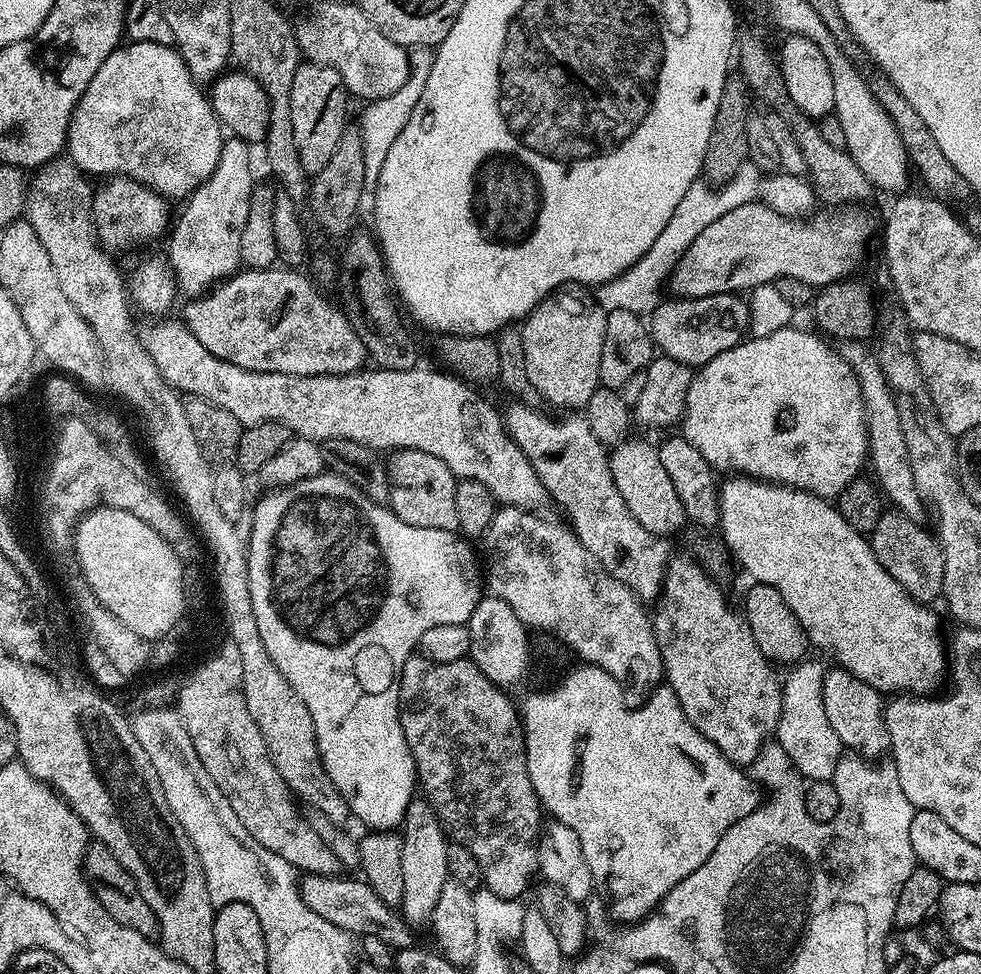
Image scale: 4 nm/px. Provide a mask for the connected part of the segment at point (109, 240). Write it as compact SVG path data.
M112 174L104 181L105 184L98 187L92 193L92 223L94 225L94 235L101 248L109 253L124 252L127 248L132 248L135 244L148 244L151 240L156 240L160 235L163 237L170 228L170 216L168 220L169 201L160 196L152 188L147 188L131 176Z

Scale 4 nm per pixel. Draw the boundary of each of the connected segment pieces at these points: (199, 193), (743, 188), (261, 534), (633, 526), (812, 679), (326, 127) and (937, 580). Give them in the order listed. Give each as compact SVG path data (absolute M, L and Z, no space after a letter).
M225 139L218 166L214 166L210 178L187 197L180 217L177 220L175 217L171 225L166 259L175 276L176 287L181 293L185 292L185 297L195 298L207 292L241 267L240 225L246 222L254 187L252 156L248 148L243 140Z
M745 162L738 170L738 174L731 176L722 185L713 186L704 178L695 180L690 186L690 190L686 190L682 202L678 202L678 206L674 206L674 214L670 218L670 222L666 222L662 234L658 234L658 238L654 238L654 246L650 246L650 250L646 250L646 254L642 254L642 258L638 258L620 276L599 285L594 292L596 301L607 313L622 309L637 314L651 313L654 301L657 299L656 291L663 284L665 287L674 266L682 258L682 254L688 249L690 242L694 242L694 238L698 238L698 234L702 234L702 230L706 230L706 226L710 226L710 222L722 217L734 206L748 204L757 199L760 195L761 179L762 173L752 163Z
M325 470L319 472L316 476L307 476L305 480L299 480L293 484L285 484L275 490L268 490L263 493L264 497L256 504L256 509L251 509L250 519L251 528L249 530L248 544L248 581L250 582L250 602L254 606L254 622L258 622L258 634L262 638L262 646L266 646L266 654L270 654L270 662L274 662L274 666L278 666L278 670L282 670L282 678L286 678L286 682L290 682L290 686L294 686L294 690L298 694L298 698L302 698L302 702L306 706L306 710L310 710L310 718L314 724L314 734L316 735L316 746L320 755L320 764L326 770L326 774L330 778L330 782L334 782L334 786L342 794L342 798L346 798L349 813L353 817L356 816L368 828L376 828L372 830L396 830L403 825L404 815L408 809L408 803L414 798L412 791L417 791L418 777L416 774L416 763L410 754L410 746L404 737L404 731L400 725L400 685L398 677L402 666L406 662L406 658L413 655L414 649L419 645L422 634L426 634L426 630L430 630L433 626L444 626L450 624L467 625L470 614L474 614L474 606L478 606L478 602L482 599L482 568L478 563L478 556L472 553L472 548L467 539L461 538L456 532L447 532L446 530L430 530L422 526L410 526L406 522L402 522L402 518L398 518L393 514L392 509L385 506L381 501L371 500L358 486L354 486L345 476L340 476L337 472Z
M512 402L506 412L506 427L510 438L526 454L530 466L534 466L534 474L542 482L542 486L548 492L552 502L565 512L563 515L570 521L570 527L576 536L598 558L598 562L618 582L622 582L629 588L641 602L655 601L660 594L660 588L664 585L664 570L668 567L670 551L663 535L656 535L646 530L642 522L634 518L630 509L623 501L618 487L615 486L614 476L611 473L611 462L605 445L594 438L587 420L580 414L564 414L561 420L555 420L544 412L539 412L539 407L530 404Z
M805 658L787 669L788 677L783 677L780 693L780 717L776 723L774 740L780 743L781 750L788 755L787 763L793 769L796 767L808 782L831 780L842 755L840 739L830 726L830 718L826 718L822 702L825 671L825 665L815 664L811 658Z
M301 62L294 74L294 86L290 86L290 118L294 122L294 146L298 146L298 158L309 174L315 174L330 162L330 154L338 146L346 127L350 93L342 82L342 74L325 64Z
M897 510L885 511L877 520L870 533L870 543L878 562L902 586L908 595L919 604L931 605L932 600L939 601L942 596L942 570L944 559L940 549L940 541L931 531L924 529L923 523L910 519L903 512Z

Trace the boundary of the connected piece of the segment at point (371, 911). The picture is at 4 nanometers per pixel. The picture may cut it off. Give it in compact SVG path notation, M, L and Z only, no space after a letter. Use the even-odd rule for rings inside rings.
M348 874L335 876L309 876L301 875L298 880L300 897L314 914L322 914L326 922L334 922L342 931L353 937L382 936L384 941L394 950L413 947L413 925L404 919L403 915L393 905L382 902L378 898L376 888L369 884L367 879L351 880Z

